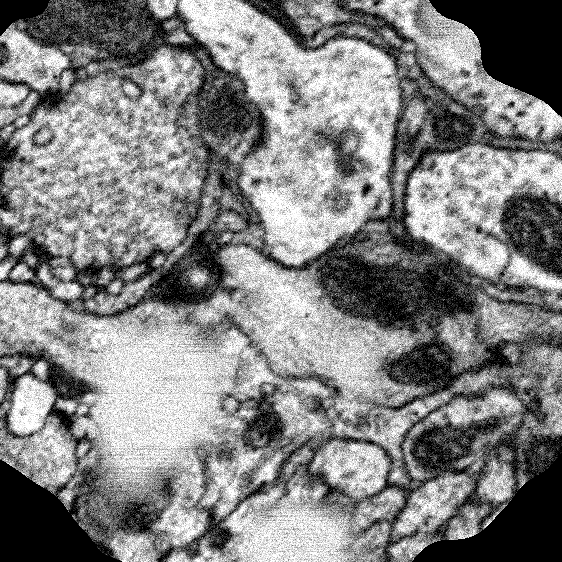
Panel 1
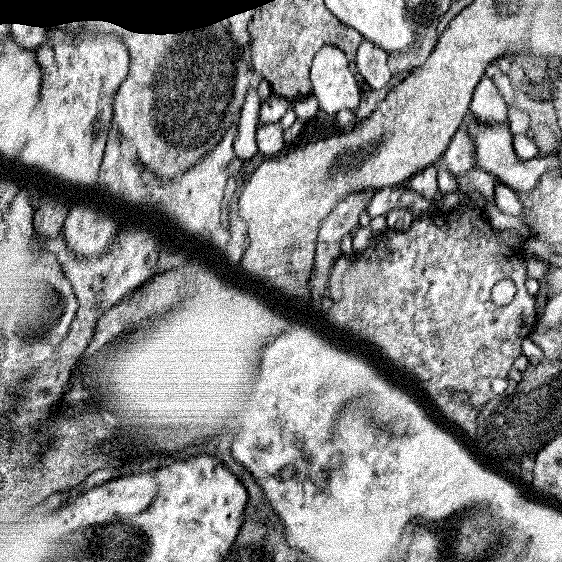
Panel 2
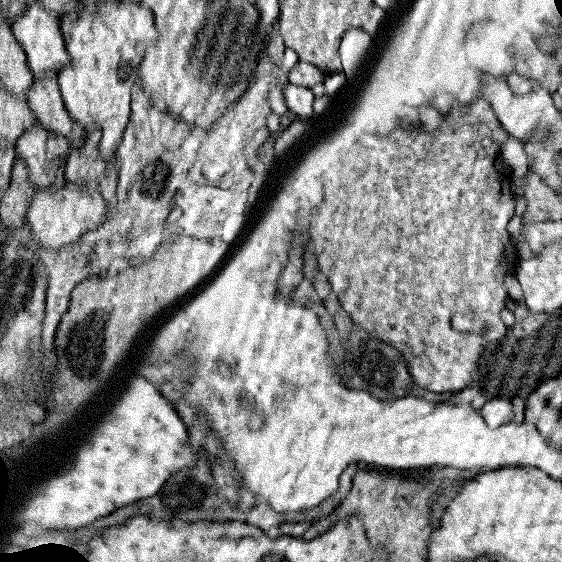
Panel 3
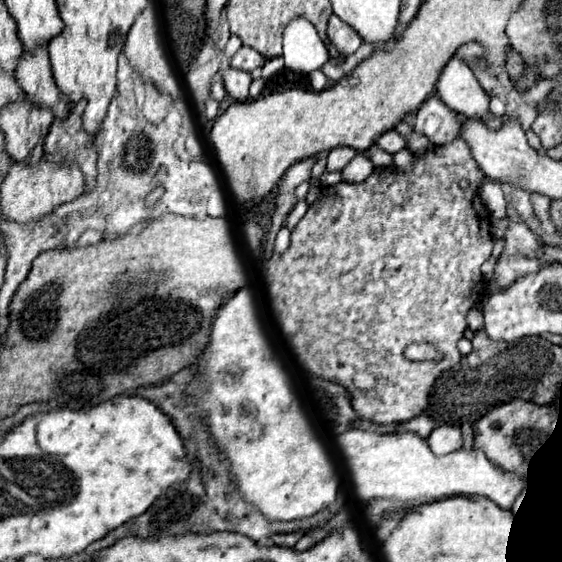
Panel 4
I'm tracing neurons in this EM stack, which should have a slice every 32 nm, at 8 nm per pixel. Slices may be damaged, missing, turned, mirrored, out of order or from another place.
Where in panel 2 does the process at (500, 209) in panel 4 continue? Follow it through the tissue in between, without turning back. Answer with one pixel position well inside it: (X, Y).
(504, 197)

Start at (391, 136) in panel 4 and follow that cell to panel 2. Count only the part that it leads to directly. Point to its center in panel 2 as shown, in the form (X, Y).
(425, 184)

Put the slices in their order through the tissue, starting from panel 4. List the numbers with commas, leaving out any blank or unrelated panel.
4, 3, 1, 2

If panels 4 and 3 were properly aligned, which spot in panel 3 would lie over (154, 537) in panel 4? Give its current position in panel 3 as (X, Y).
(168, 522)

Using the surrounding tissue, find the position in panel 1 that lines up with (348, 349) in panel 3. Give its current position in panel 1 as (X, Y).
(232, 134)

